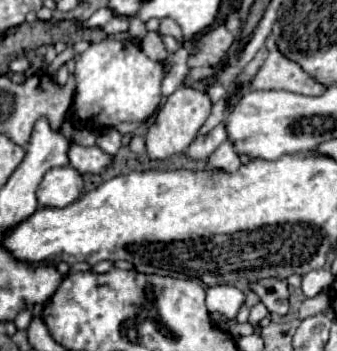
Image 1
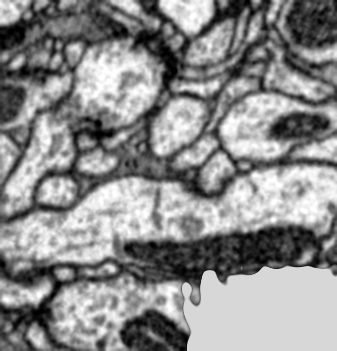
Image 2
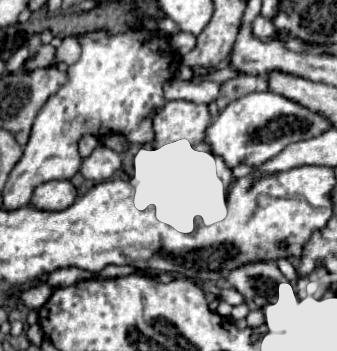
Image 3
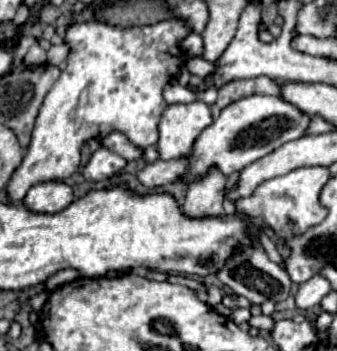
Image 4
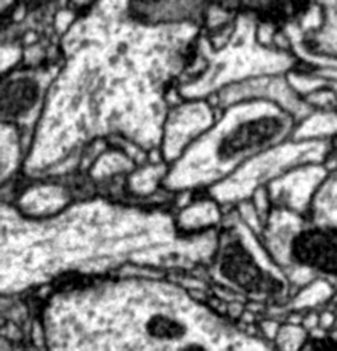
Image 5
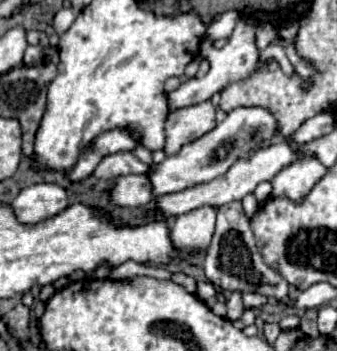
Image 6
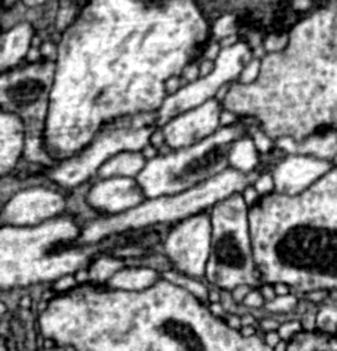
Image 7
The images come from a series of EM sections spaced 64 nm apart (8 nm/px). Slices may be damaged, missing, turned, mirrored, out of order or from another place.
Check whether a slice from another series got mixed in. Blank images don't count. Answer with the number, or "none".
none

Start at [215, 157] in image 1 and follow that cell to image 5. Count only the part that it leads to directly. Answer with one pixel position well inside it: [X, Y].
[203, 213]

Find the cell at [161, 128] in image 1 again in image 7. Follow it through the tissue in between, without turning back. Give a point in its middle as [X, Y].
[189, 128]

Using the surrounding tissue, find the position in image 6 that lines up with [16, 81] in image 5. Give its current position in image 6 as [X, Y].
[16, 81]

